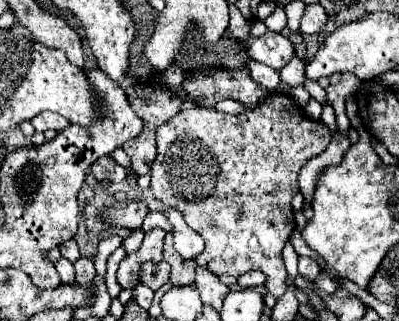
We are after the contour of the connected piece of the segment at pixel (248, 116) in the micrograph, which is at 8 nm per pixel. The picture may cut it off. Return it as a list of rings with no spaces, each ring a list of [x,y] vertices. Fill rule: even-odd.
[[[281,92],[269,94],[257,108],[239,116],[199,106],[184,109],[157,128],[157,158],[151,166],[151,192],[165,206],[181,210],[185,222],[203,236],[205,250],[193,258],[197,266],[217,276],[241,276],[249,270],[261,270],[267,276],[265,286],[269,292],[281,298],[287,290],[287,270],[281,250],[295,228],[291,198],[299,192],[297,176],[309,158],[327,148],[329,140],[329,128],[323,122],[311,120],[295,98]]]

